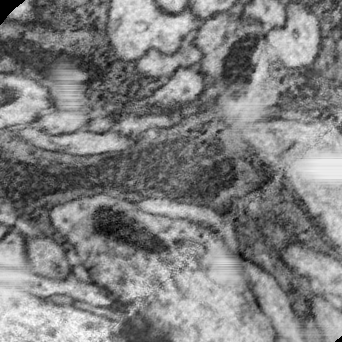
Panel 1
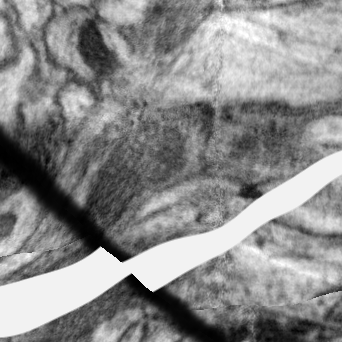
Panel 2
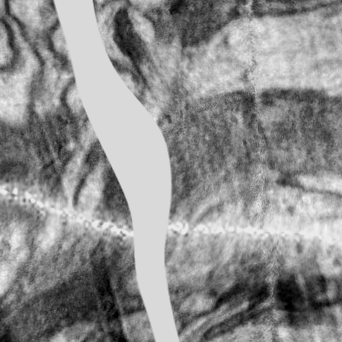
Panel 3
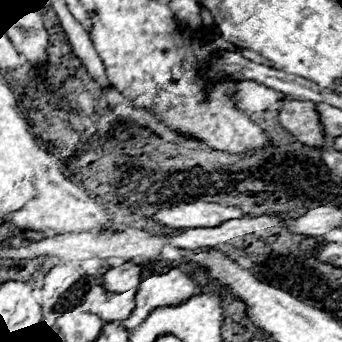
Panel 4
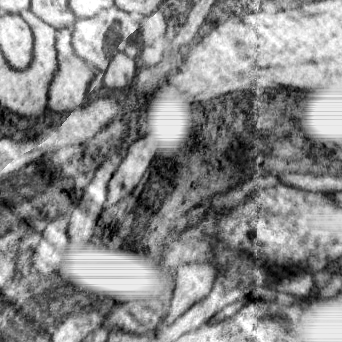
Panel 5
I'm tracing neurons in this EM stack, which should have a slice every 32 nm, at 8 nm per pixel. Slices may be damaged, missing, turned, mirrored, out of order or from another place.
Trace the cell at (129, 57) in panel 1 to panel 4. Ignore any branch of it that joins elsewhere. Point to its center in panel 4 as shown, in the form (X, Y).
(198, 321)

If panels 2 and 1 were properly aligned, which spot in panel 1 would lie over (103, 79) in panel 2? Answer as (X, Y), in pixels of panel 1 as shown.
(222, 80)

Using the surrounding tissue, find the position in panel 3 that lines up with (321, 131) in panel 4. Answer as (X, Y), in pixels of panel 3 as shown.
(111, 338)

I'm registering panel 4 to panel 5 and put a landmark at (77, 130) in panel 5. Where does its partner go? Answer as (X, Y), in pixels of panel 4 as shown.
(221, 264)

